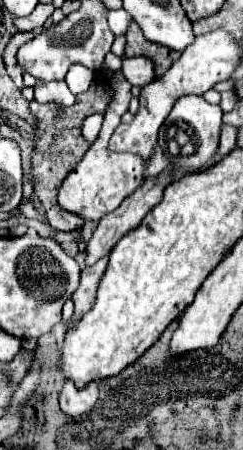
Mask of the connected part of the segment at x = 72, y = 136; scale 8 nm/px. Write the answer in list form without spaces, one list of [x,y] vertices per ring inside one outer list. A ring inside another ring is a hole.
[[[96,74],[96,80],[90,84],[90,88],[82,94],[76,94],[76,104],[74,106],[58,106],[54,102],[50,104],[40,104],[36,100],[30,102],[30,108],[38,120],[38,136],[36,136],[36,152],[32,154],[32,178],[34,178],[34,190],[40,198],[40,202],[44,204],[44,210],[46,210],[46,218],[50,222],[52,228],[58,228],[62,232],[74,232],[78,228],[84,226],[82,218],[64,210],[62,206],[58,206],[58,200],[56,200],[56,194],[60,190],[60,182],[64,182],[66,174],[80,162],[80,158],[86,154],[86,150],[90,148],[90,144],[82,138],[82,132],[80,132],[80,126],[82,126],[82,120],[90,114],[96,114],[96,112],[104,112],[106,106],[110,102],[110,96],[106,92],[106,86],[104,82],[100,80],[100,74]]]

